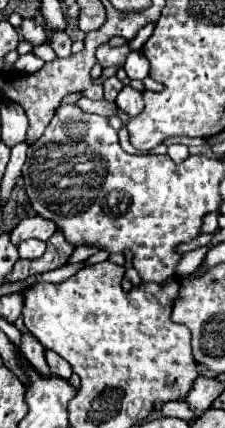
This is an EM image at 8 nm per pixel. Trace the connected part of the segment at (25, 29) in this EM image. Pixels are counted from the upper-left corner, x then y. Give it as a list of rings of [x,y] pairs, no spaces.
[[[23,19],[23,23],[21,23],[21,35],[31,45],[45,43],[45,31],[43,31],[43,27],[39,23],[35,23],[35,19]]]

